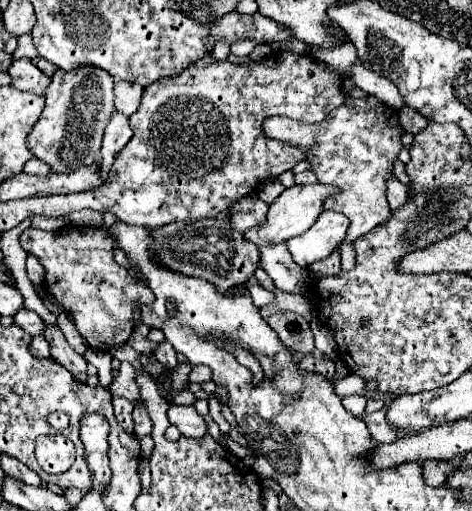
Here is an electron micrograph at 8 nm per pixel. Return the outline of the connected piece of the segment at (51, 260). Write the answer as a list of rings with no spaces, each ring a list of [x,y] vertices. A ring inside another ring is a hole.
[[[72,227],[72,231],[66,231],[66,233],[54,233],[54,231],[46,233],[40,229],[26,229],[20,239],[24,251],[34,253],[44,263],[46,291],[50,295],[54,295],[54,299],[74,317],[72,321],[74,321],[78,333],[86,339],[86,343],[92,349],[98,349],[98,351],[108,351],[116,345],[124,345],[134,331],[134,325],[132,325],[134,301],[138,301],[140,305],[148,305],[154,299],[152,291],[146,285],[132,279],[128,275],[126,267],[122,267],[114,261],[112,241],[106,235],[108,233],[102,227]]]

